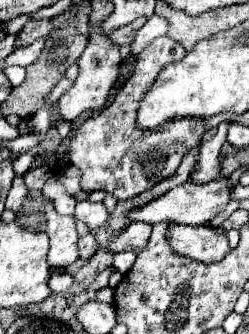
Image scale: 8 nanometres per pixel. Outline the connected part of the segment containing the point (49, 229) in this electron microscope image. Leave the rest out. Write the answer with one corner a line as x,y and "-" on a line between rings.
46,196
24,198
24,204
16,212
16,222
28,230
42,230
50,238
50,268
66,268
78,258
78,232
74,226
74,216
62,216
54,210
54,204

